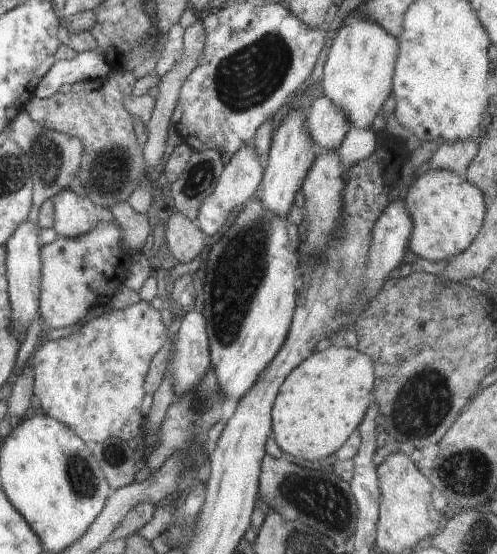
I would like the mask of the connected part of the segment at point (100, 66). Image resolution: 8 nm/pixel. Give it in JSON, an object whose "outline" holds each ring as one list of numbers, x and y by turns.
{"outline":[[80,52,75,58,56,60,51,70,40,80,34,96,40,99,50,97,63,86,88,80,104,79,111,72,112,63,97,52]]}

